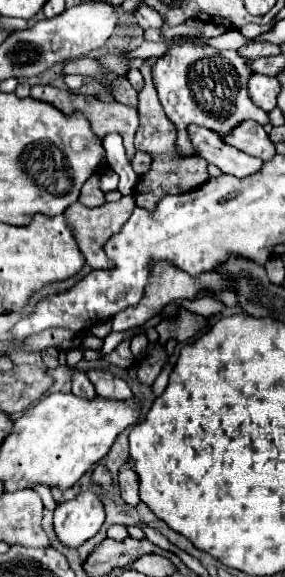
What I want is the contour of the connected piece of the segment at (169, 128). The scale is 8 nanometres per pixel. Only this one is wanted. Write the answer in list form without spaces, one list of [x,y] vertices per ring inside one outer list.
[[[155,57],[145,59],[143,65],[139,69],[144,77],[144,89],[138,93],[138,111],[140,111],[140,125],[134,137],[134,145],[140,151],[146,151],[152,155],[154,163],[150,167],[150,171],[146,175],[142,175],[134,187],[134,199],[138,207],[146,207],[148,211],[154,211],[158,201],[164,195],[180,195],[180,193],[188,193],[194,191],[194,187],[204,185],[210,175],[208,175],[208,163],[202,157],[194,157],[194,159],[178,159],[178,155],[174,155],[174,123],[170,123],[162,111],[162,107],[158,107],[158,97],[154,95],[154,84],[152,81],[152,66]]]

